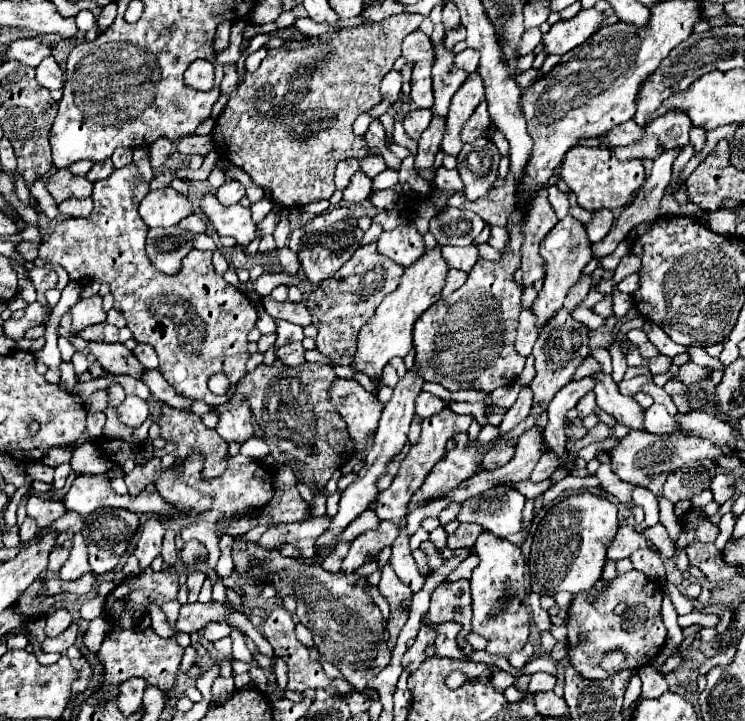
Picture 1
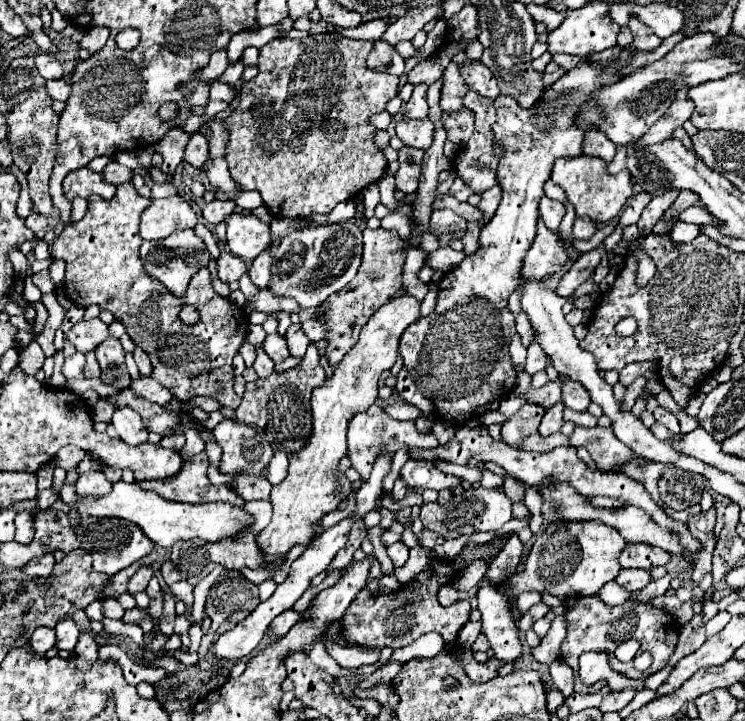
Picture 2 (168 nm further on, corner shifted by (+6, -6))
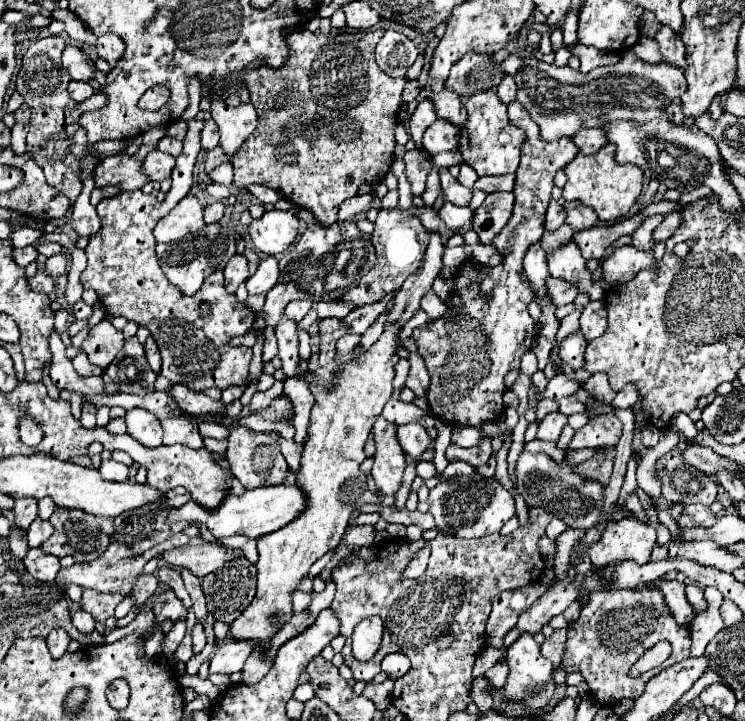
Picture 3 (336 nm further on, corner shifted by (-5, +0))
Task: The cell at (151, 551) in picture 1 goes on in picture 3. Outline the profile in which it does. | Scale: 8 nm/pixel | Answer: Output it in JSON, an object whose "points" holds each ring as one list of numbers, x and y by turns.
{"points":[[142,573,138,579,136,579,136,583,134,583,134,589,132,589,132,593,130,593,130,597,134,597,134,605,136,607,140,607,140,605,144,605,152,595,154,595,154,591,156,591,156,587,158,587,158,577,152,573]]}

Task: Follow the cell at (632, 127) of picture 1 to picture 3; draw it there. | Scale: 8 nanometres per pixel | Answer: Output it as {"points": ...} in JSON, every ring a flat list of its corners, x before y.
{"points":[[580,129,580,133,576,133,572,137,572,141,578,145,582,155,592,155,596,153,602,145,606,145,606,137,602,129]]}

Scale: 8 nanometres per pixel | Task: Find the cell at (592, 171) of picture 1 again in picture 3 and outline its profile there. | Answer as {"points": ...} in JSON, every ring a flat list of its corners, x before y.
{"points":[[606,143,594,155,576,155,564,169,568,175,568,183,564,185,564,201,578,201,594,209,598,219,604,223,612,223,624,217,642,193,642,171,632,163,616,163,614,151,616,147]]}

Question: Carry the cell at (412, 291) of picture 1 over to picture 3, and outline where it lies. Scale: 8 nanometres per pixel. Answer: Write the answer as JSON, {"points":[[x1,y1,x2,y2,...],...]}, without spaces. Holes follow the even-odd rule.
{"points":[[392,325,392,329,386,329,368,351,360,353,360,349,354,349,350,355,338,357,314,371,316,385,312,385,312,393,316,405,310,417,308,441,304,443,302,469,296,475,296,483,308,497,308,509,306,513,300,513,292,525,258,539,258,591,244,613,230,625,232,639,252,641,254,647,264,651,270,649,272,637,294,613,292,593,298,591,298,585,308,575,312,563,338,547,354,509,360,509,366,503,378,503,378,497,366,485,366,475,362,475,360,463,366,459,364,445,368,433,394,391,394,365,400,361,396,355,396,333,398,329],[338,367,342,367,342,371,334,373],[270,617,278,617,278,625,272,625]]}

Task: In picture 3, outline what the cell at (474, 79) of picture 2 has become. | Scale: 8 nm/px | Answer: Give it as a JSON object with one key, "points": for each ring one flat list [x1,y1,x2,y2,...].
{"points":[[506,75,502,81,500,81,500,85,498,85,498,97,500,97,500,101,504,103,504,105,510,105,512,101,516,101,516,83,514,83,514,79,510,77,510,75]]}

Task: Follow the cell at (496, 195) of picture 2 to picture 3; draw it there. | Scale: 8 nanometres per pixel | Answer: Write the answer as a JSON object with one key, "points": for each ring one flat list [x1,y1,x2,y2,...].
{"points":[[494,193,486,197,480,209,476,209,472,229,478,233,482,245,490,245,490,241,496,239,496,233,500,233,502,227,508,223,512,207,514,207,512,193]]}

